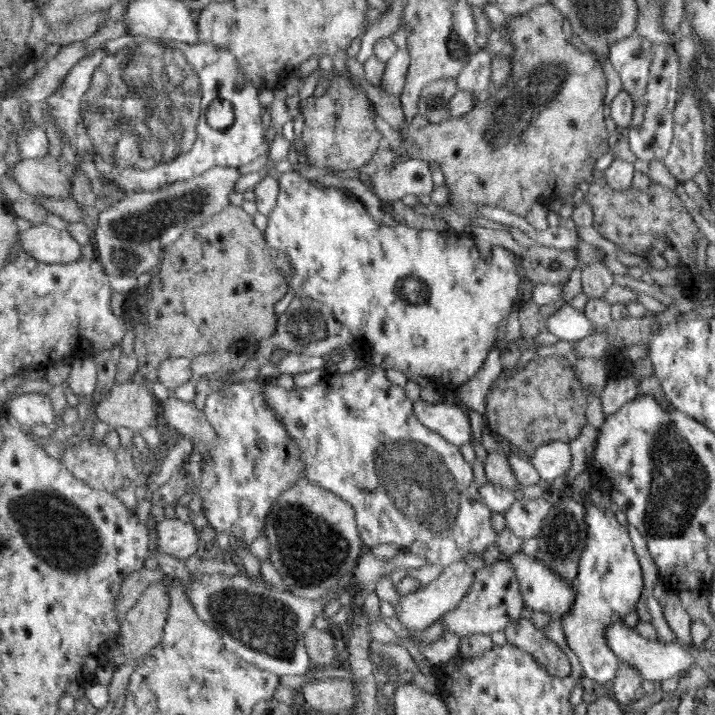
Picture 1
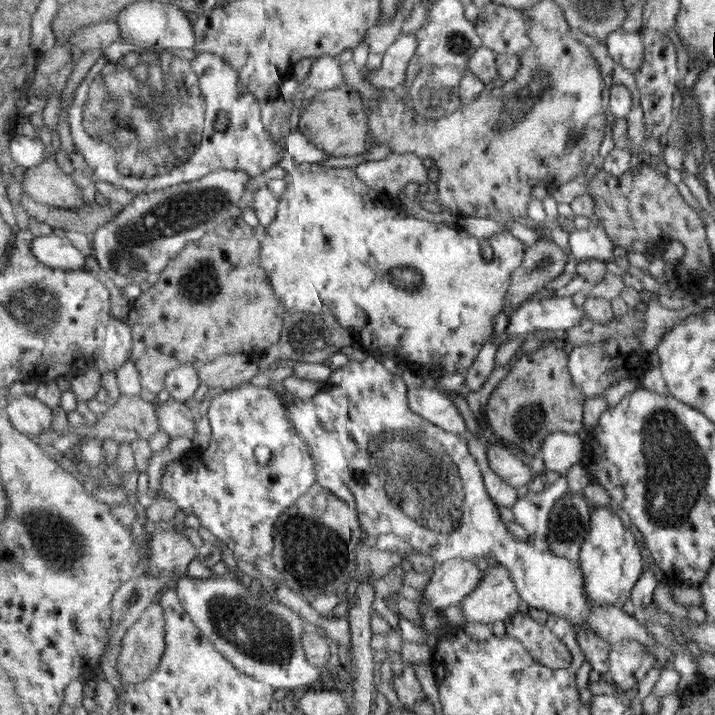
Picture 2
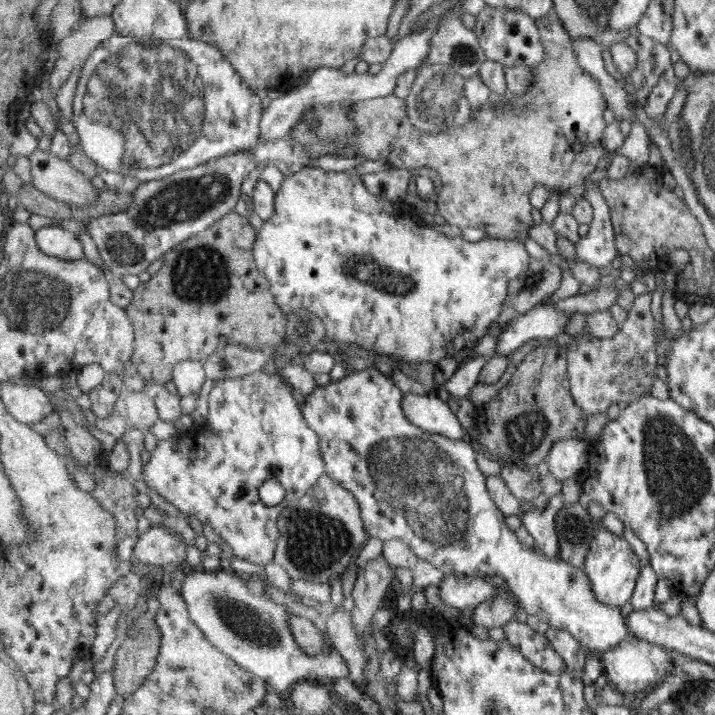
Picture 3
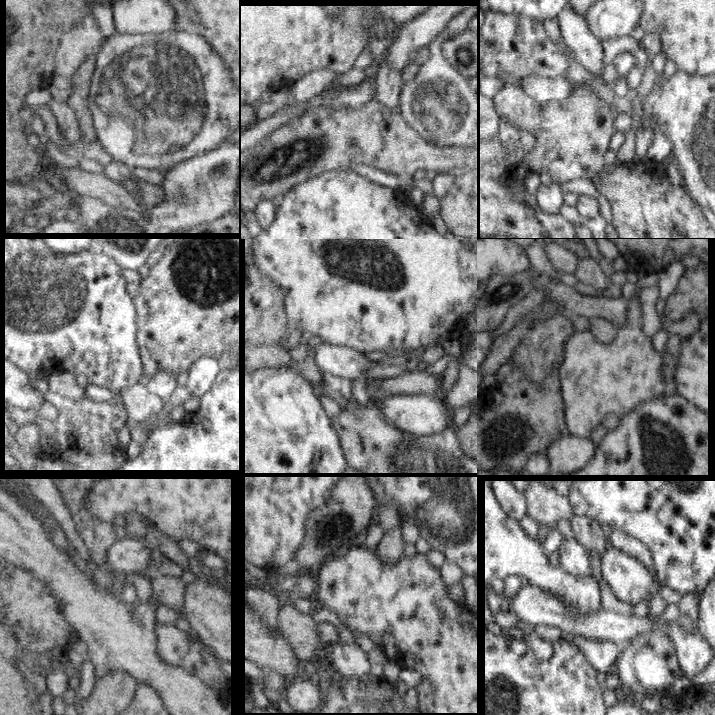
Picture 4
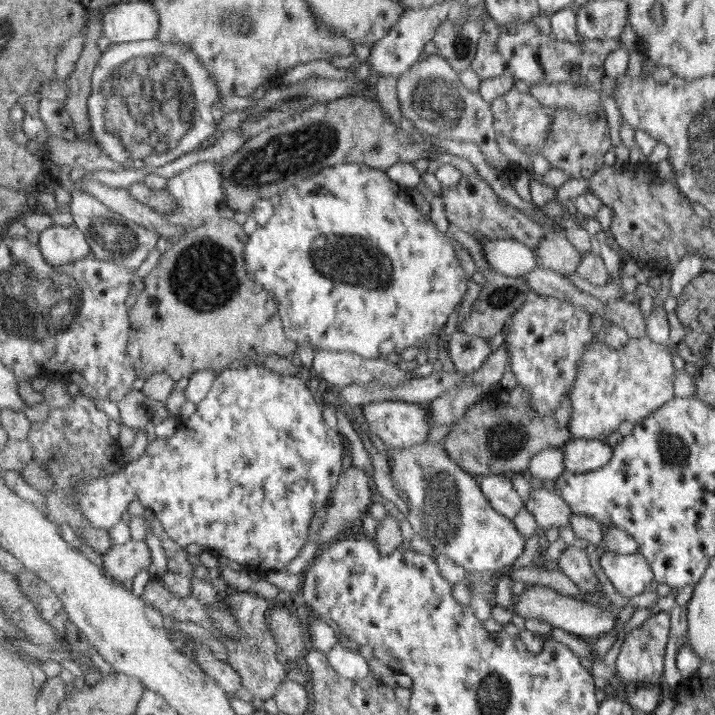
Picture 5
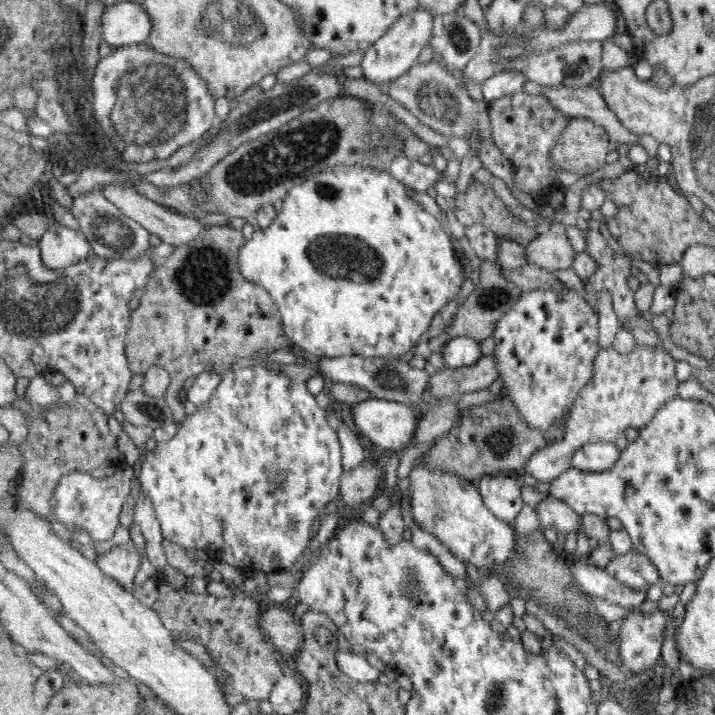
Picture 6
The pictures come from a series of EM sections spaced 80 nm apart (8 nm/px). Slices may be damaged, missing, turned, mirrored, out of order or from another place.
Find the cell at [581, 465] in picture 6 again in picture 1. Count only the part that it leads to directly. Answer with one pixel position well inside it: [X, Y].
[554, 461]

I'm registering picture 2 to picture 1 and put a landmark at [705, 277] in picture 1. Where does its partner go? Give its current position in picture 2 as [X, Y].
[704, 269]

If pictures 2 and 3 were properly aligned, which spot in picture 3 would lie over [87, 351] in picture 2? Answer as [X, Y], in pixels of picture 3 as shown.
[86, 343]

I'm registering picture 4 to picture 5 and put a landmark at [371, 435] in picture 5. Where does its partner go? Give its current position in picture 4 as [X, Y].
[377, 431]

